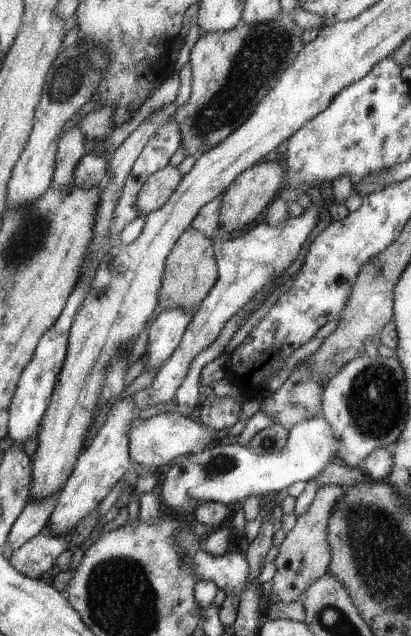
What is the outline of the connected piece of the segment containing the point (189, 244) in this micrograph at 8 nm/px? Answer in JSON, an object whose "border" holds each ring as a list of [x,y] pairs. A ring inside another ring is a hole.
{"border":[[[188,228],[179,237],[178,243],[167,257],[166,276],[159,291],[160,309],[162,312],[172,308],[194,313],[215,287],[218,277],[218,259],[215,257],[214,241],[210,241],[203,233]]]}

